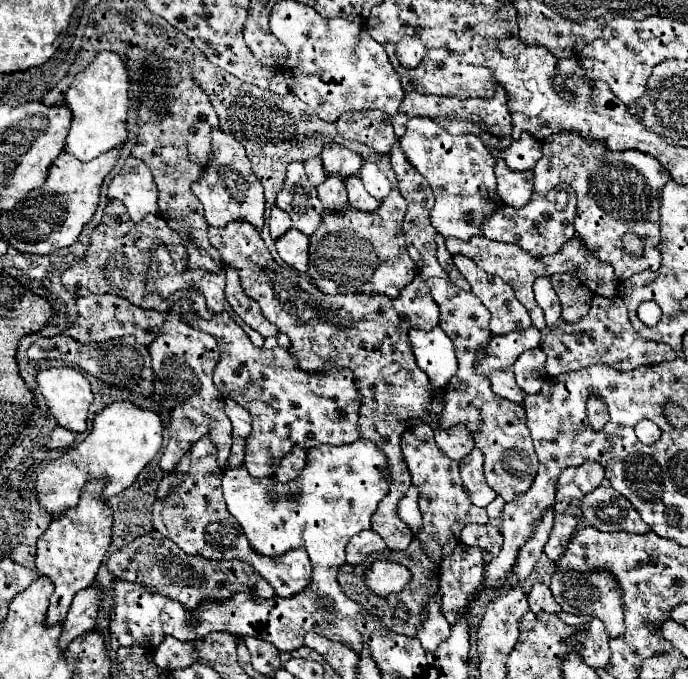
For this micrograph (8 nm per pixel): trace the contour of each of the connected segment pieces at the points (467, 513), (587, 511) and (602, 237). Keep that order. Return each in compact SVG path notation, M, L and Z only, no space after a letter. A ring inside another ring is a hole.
M418 424L416 428L408 428L402 434L402 454L408 464L412 484L418 486L420 490L420 512L424 520L424 530L416 536L422 542L422 548L426 554L440 564L458 544L460 544L460 530L470 524L488 524L488 514L486 508L478 508L472 504L470 494L466 492L460 472L458 472L458 462L450 460L434 440L434 430L428 424Z
M606 478L596 490L584 496L582 512L588 524L602 532L650 532L648 524L640 518L640 514L632 510L632 504L622 494L618 494Z
M570 130L570 132L558 132L552 134L542 142L542 158L534 166L534 190L538 194L546 194L550 188L554 188L560 182L568 182L578 196L578 210L576 210L576 234L586 242L586 246L598 254L600 260L612 264L616 278L626 280L632 274L638 274L642 270L658 270L662 262L662 254L658 250L660 244L660 192L662 186L670 180L668 170L650 154L644 154L640 150L624 150L616 152L610 150L604 142L596 138L584 138L582 134ZM624 234L638 234L644 240L644 254L636 256L630 252L624 252Z

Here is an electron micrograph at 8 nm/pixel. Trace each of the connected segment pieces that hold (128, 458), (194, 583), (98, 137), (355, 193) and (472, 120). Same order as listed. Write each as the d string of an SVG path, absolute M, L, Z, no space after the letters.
M114 402L94 416L92 432L76 446L66 450L60 458L52 460L44 472L36 478L36 496L44 512L62 514L74 508L80 498L80 488L84 482L102 478L108 480L104 488L104 498L112 498L124 488L128 488L142 468L156 456L162 446L162 420L152 410L142 410L130 402Z
M152 530L144 536L138 536L134 542L116 550L108 558L108 570L128 582L138 582L148 590L154 590L170 600L182 602L188 608L196 608L200 598L228 598L234 592L258 592L262 598L272 598L274 588L260 578L248 564L240 560L208 560L200 556L188 556L174 542L168 542L160 532Z
M100 52L86 70L74 76L74 82L66 92L66 106L72 112L72 124L64 152L80 162L88 162L122 144L128 136L128 74L122 56L116 52Z
M348 176L346 178L346 192L348 192L348 200L352 206L364 210L364 212L372 212L380 206L380 200L372 198L366 190L364 190L364 184L358 176Z
M496 86L496 92L492 98L476 98L476 100L458 100L458 98L444 98L434 94L418 94L410 92L404 98L404 106L400 106L400 114L391 118L391 124L397 138L402 137L406 132L406 124L412 116L428 116L440 122L448 132L460 134L470 132L476 134L480 140L486 142L486 146L494 152L504 150L508 144L512 144L512 114L508 108L508 92L504 86Z

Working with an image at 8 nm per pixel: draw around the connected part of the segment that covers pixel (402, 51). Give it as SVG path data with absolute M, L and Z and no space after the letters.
M404 37L402 44L398 44L398 56L400 56L400 62L416 68L424 56L424 44L414 37Z

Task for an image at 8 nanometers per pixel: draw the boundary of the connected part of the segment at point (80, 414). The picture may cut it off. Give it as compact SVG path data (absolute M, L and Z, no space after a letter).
M46 368L36 374L36 384L54 414L58 426L70 432L86 430L86 414L92 404L90 382L74 368Z

